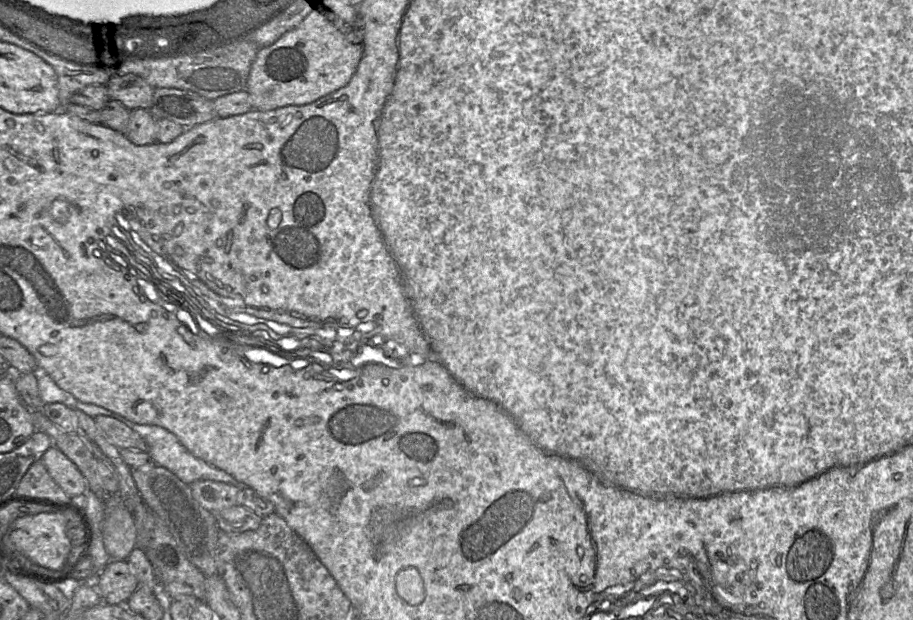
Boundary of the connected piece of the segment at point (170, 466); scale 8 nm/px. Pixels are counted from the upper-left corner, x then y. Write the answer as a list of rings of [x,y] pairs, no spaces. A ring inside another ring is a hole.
[[[78,400],[76,402],[75,409],[84,412],[85,414],[87,414],[92,418],[99,415],[109,416],[126,424],[128,427],[130,427],[136,433],[138,433],[146,442],[147,444],[146,452],[151,458],[151,462],[168,469],[173,474],[175,474],[180,480],[182,480],[184,483],[188,485],[198,480],[212,480],[232,485],[240,485],[233,476],[231,476],[224,470],[209,465],[206,461],[202,460],[201,458],[191,453],[181,443],[178,437],[166,428],[156,425],[137,424],[118,413],[112,412],[108,409],[105,409],[103,407],[94,404],[83,403]]]

